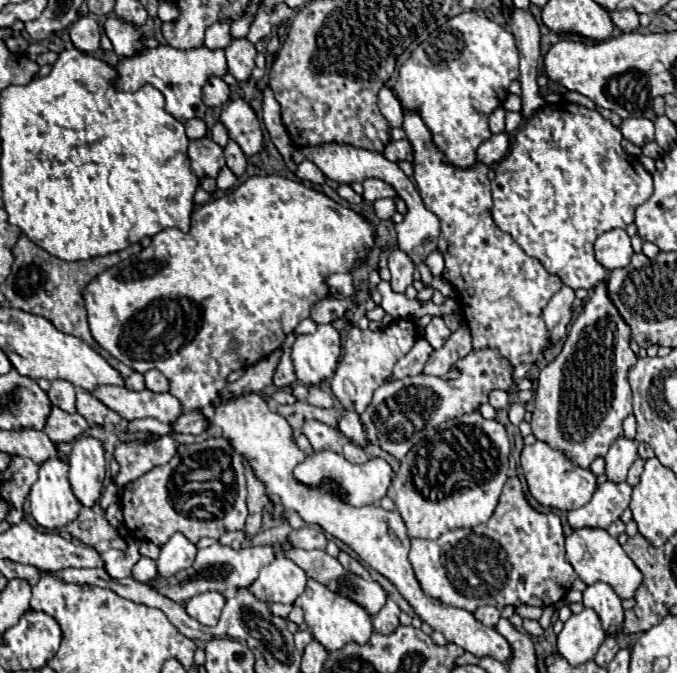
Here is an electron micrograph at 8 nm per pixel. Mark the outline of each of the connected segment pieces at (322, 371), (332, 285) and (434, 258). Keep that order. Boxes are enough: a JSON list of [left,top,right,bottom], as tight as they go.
[[292,325,342,385],[326,273,356,299],[426,251,444,277]]

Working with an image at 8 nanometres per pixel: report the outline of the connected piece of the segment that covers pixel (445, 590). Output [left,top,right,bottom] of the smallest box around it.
[408,477,576,613]

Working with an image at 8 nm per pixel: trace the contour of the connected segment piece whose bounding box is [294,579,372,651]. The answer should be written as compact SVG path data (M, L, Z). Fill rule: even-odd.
M308 579L304 593L294 601L294 605L298 605L304 611L308 631L320 645L326 647L326 651L342 649L350 641L364 645L372 635L372 619L358 603L352 603L350 599L344 599L342 595L328 591L322 583L316 583L314 579Z

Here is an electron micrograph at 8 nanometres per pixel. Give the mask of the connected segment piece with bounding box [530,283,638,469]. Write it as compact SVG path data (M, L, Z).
M598 283L592 297L572 323L560 355L540 371L536 389L536 409L530 421L532 433L538 441L562 451L576 467L588 469L596 457L604 457L608 453L608 447L622 435L622 421L632 413L632 391L628 385L628 371L638 361L638 357L628 347L628 341L630 327L620 319L620 313L616 311L616 307L612 307L608 295L604 295L604 283Z

